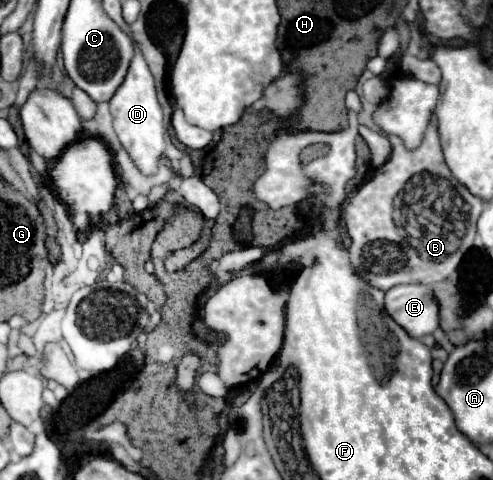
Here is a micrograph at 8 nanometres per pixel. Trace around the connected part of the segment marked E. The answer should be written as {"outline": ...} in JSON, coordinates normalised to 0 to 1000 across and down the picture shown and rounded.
{"outline":[[[811,592],[783,608],[783,650],[836,700],[856,704],[892,679],[892,633],[872,596]]]}

